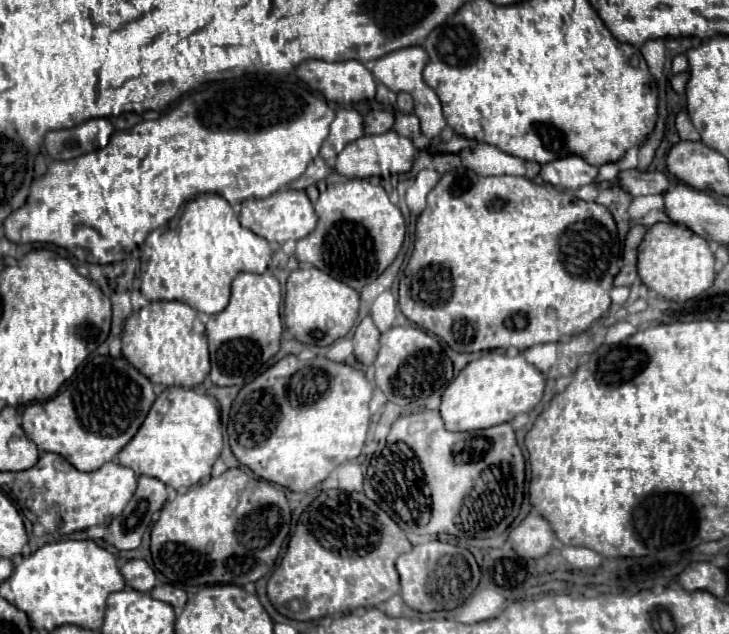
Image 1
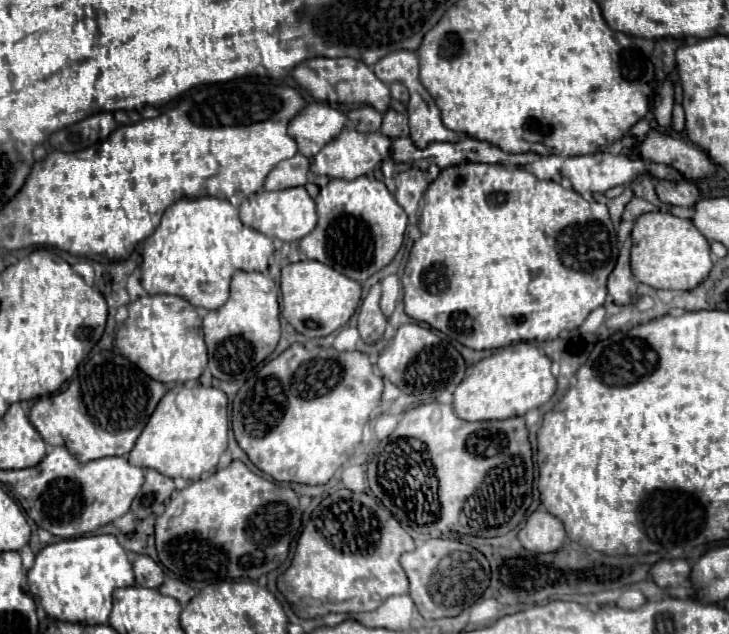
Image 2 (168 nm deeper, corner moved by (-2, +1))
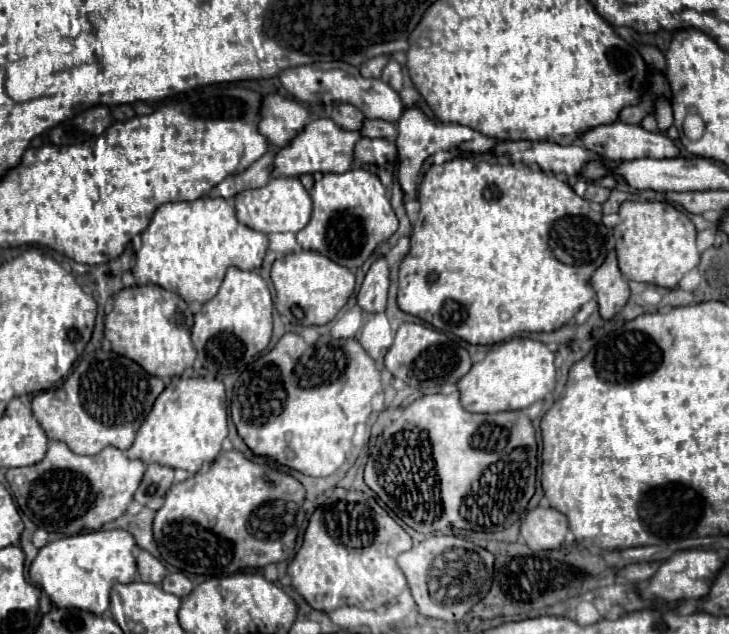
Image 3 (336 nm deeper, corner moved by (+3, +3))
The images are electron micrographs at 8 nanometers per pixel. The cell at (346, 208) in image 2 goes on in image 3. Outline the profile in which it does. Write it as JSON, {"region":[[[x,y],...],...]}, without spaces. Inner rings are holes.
{"region":[[[353,168],[345,174],[325,174],[315,182],[311,198],[313,216],[311,222],[295,234],[297,242],[303,250],[315,250],[349,270],[357,270],[375,252],[375,248],[389,240],[399,228],[399,220],[387,198],[385,186],[375,174],[363,168]]]}

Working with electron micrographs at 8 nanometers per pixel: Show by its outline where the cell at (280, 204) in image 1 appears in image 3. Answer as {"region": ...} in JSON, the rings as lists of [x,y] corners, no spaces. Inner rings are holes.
{"region":[[[273,178],[267,186],[247,190],[235,196],[237,220],[257,232],[299,232],[311,220],[311,196],[299,182],[299,178]]]}

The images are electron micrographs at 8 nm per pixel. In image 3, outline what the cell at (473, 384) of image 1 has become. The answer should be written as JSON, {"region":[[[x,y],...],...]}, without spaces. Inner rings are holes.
{"region":[[[513,338],[497,344],[487,352],[485,360],[471,366],[469,374],[465,374],[457,388],[461,394],[461,406],[467,412],[505,412],[505,410],[523,410],[539,400],[543,400],[555,388],[555,364],[553,352],[529,338]]]}

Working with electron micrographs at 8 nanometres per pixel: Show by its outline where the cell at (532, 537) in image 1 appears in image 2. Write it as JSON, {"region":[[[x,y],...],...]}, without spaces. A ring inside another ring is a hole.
{"region":[[[540,508],[528,516],[518,538],[526,550],[556,552],[566,540],[566,530],[560,518]]]}

